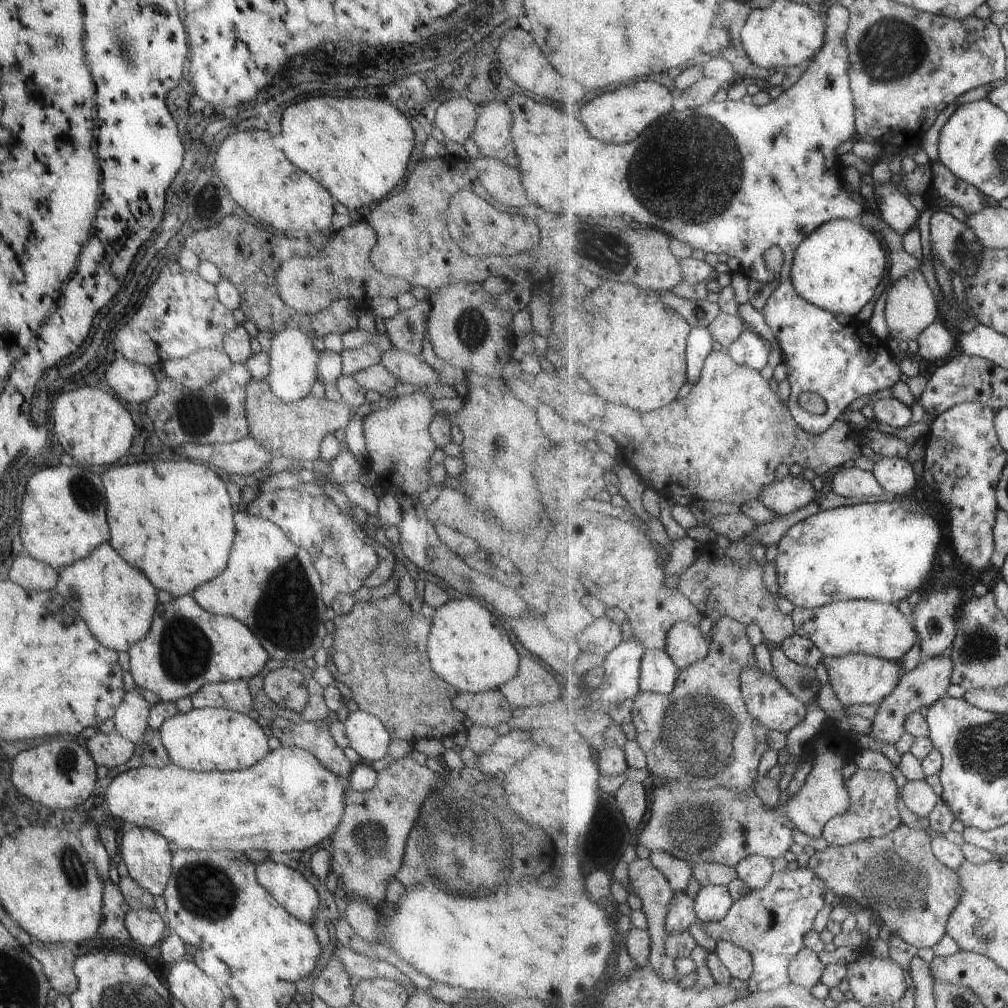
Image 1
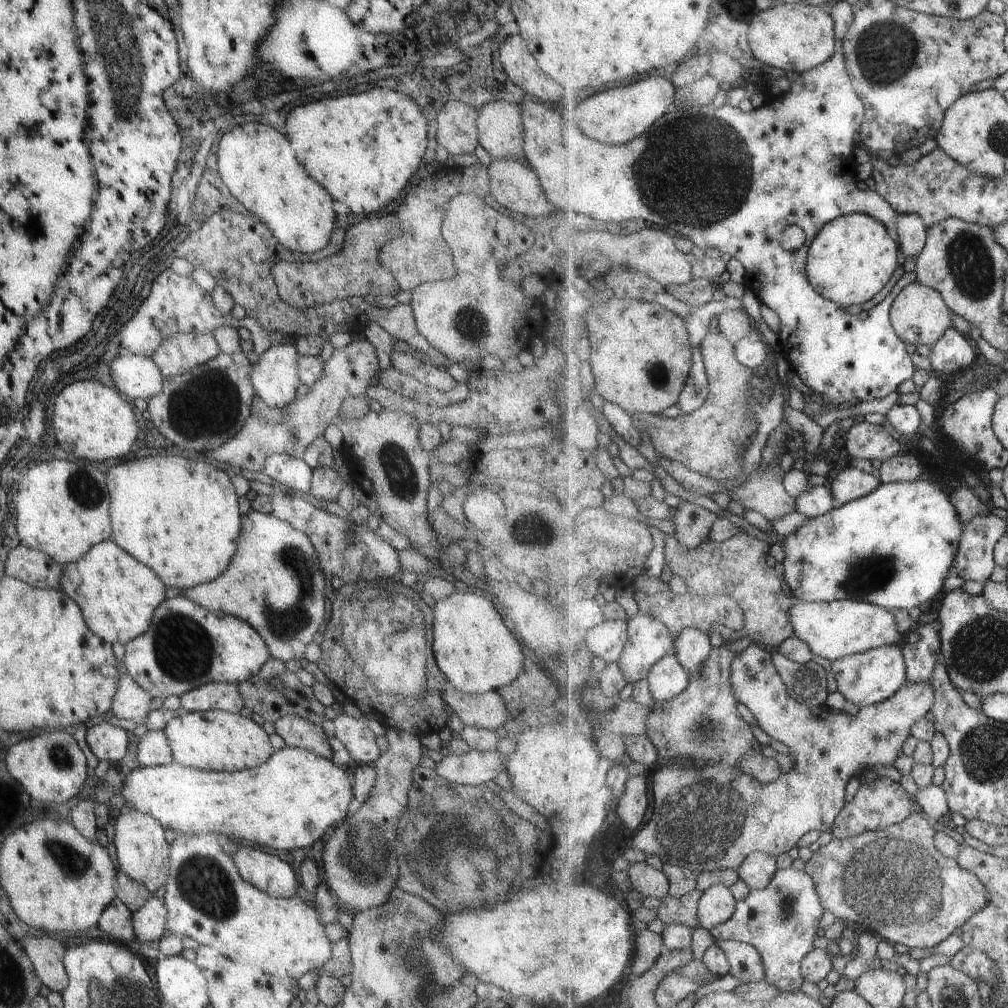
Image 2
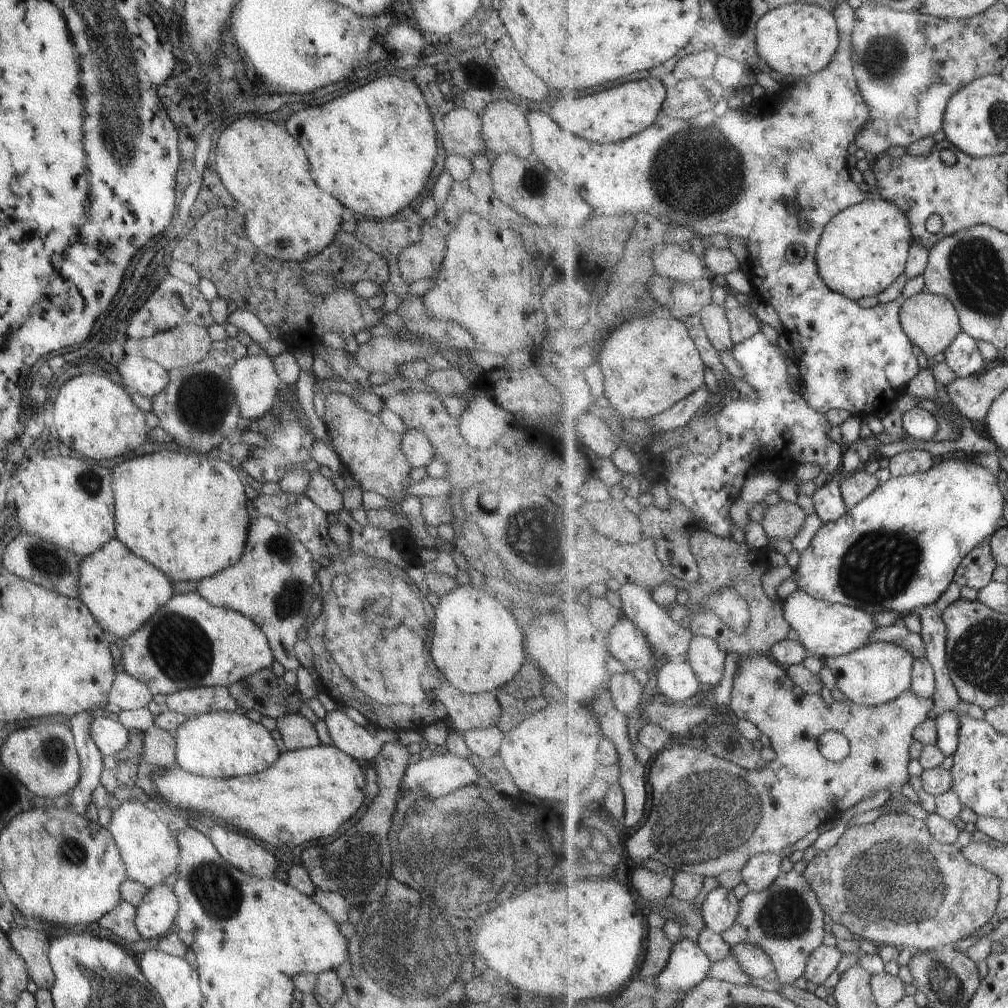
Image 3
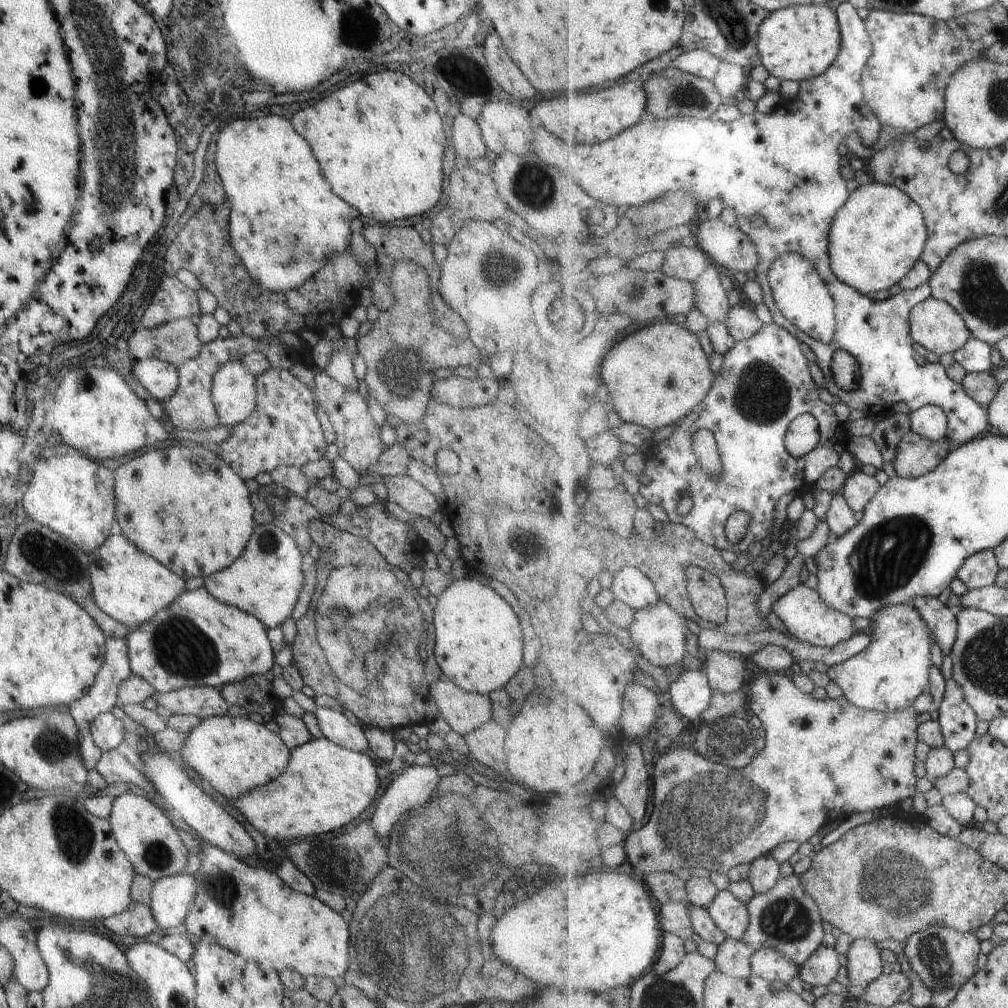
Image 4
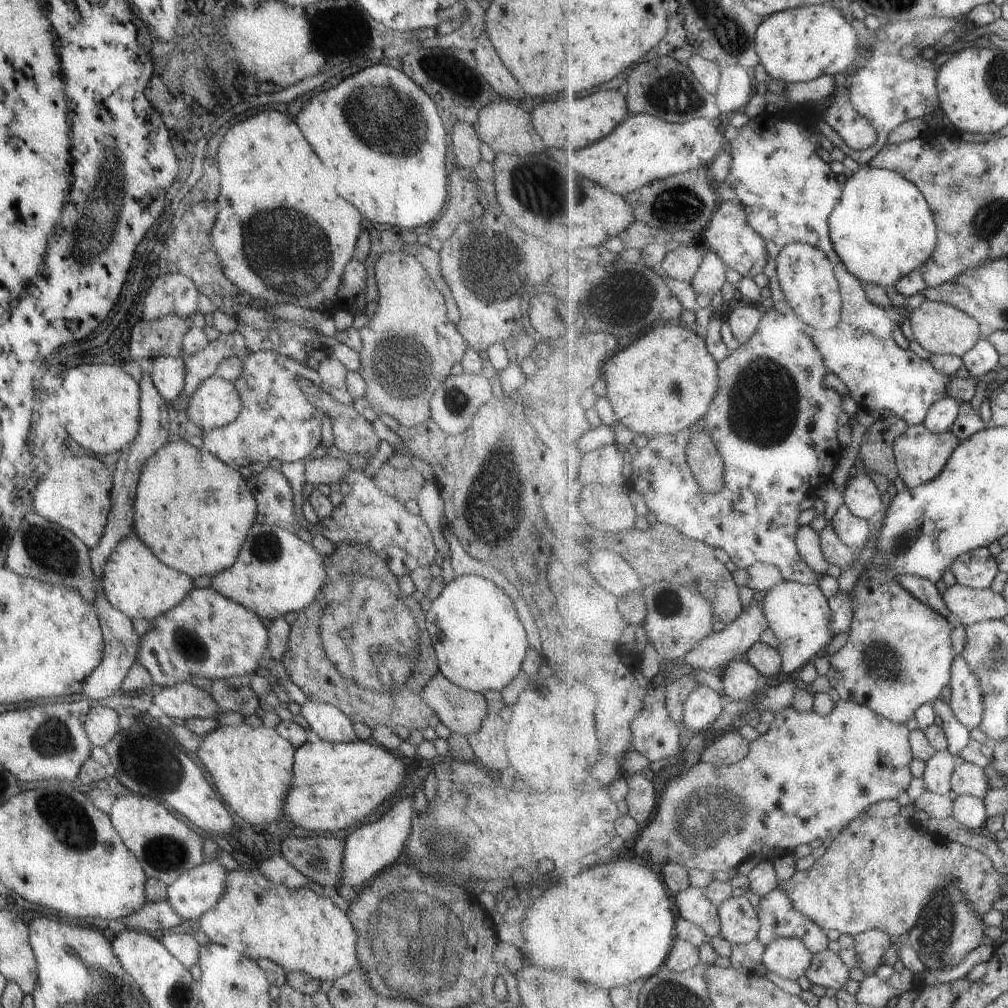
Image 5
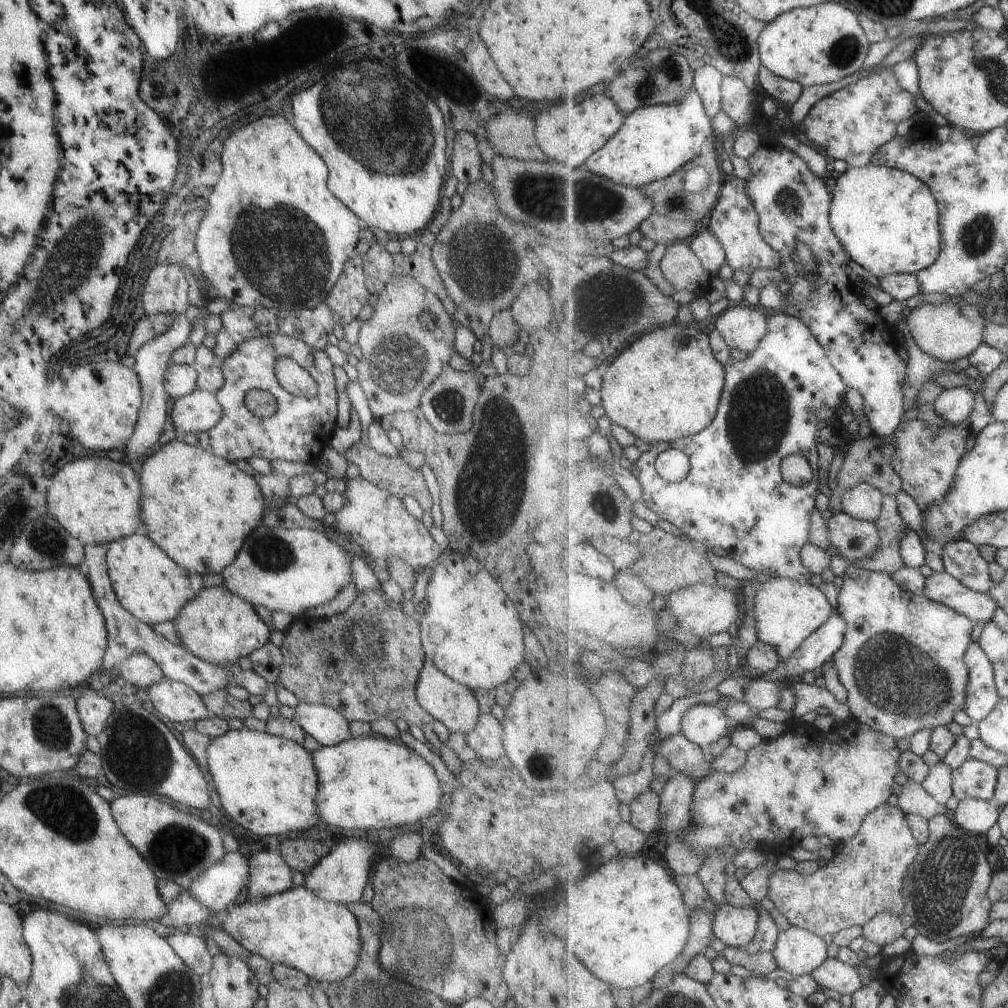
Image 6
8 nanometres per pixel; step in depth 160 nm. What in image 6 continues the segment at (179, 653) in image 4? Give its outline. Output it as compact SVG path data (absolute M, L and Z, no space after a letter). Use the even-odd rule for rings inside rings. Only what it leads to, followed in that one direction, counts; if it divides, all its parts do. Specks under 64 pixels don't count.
M222 584L203 587L179 609L171 622L179 645L193 656L217 666L237 663L241 656L248 656L252 650L263 646L271 632L257 617L252 605L231 594Z

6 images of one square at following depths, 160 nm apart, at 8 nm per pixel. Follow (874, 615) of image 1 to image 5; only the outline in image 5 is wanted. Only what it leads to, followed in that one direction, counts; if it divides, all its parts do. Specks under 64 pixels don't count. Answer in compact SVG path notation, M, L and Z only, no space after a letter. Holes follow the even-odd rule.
M784 581L767 591L763 598L763 612L769 622L781 653L781 672L793 674L808 663L813 663L817 656L823 655L825 648L833 640L832 611L827 596L821 588L796 581Z

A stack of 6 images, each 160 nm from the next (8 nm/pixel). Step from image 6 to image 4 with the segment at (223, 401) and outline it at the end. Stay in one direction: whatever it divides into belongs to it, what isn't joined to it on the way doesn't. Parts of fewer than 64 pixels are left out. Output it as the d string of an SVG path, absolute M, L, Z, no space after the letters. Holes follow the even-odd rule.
M271 366L254 376L254 381L255 408L245 420L229 427L231 436L217 445L217 456L243 480L254 478L259 472L271 472L281 465L299 469L301 465L323 457L327 444L313 413L313 394L305 382L295 379L287 369Z

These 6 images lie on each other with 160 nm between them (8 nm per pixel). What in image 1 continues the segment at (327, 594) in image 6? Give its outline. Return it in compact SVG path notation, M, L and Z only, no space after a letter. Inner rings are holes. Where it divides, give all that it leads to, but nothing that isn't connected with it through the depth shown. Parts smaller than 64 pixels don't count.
M247 511L233 513L233 540L226 565L217 576L189 594L207 612L234 618L245 625L270 659L304 662L326 635L320 578L309 553L295 546L268 520Z

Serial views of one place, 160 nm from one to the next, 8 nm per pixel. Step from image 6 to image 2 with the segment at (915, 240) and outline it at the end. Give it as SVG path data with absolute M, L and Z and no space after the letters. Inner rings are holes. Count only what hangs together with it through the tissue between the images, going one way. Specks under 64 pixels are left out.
M851 213L825 225L808 252L809 282L830 301L849 308L877 296L899 266L899 248L888 228L872 216Z

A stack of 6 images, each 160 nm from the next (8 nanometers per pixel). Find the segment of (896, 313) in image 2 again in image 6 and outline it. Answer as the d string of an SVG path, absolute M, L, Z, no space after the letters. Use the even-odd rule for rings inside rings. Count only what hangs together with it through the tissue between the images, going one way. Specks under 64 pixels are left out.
M922 303L912 309L907 316L907 328L917 346L942 361L953 362L959 358L968 357L984 343L985 320L981 316L982 305L960 303L941 303L935 305Z

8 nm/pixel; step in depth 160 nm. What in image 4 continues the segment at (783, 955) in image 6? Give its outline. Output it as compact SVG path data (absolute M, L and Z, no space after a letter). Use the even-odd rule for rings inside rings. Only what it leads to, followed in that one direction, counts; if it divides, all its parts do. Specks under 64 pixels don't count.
M756 949L752 952L751 962L754 974L770 982L780 980L787 984L800 974L799 967L775 949Z

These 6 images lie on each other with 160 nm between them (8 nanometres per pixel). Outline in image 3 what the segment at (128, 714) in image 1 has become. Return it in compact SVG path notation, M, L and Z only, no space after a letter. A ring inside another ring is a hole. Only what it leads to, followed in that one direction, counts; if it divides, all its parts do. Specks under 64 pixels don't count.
M125 671L115 675L108 692L108 702L115 704L121 711L145 707L152 694L144 682L131 678Z

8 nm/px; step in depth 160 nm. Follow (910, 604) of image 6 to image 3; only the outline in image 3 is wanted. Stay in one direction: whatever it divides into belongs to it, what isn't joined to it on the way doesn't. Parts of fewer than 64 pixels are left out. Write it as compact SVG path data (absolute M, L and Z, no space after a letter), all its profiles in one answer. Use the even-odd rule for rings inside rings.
M875 642L848 655L829 657L825 665L833 672L839 690L861 706L888 703L912 690L915 658L911 650L895 643Z

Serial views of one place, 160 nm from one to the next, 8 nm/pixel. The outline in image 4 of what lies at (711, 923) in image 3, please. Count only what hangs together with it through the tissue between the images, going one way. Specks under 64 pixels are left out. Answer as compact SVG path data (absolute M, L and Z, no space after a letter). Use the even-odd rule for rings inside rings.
M725 889L714 896L707 909L710 917L729 938L735 940L743 938L751 922L747 902L738 900Z

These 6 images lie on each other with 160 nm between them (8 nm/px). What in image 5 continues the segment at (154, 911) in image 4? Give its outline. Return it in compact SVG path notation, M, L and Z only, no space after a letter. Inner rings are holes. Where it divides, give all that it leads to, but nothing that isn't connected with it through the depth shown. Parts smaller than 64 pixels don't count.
M211 860L197 864L185 874L181 874L181 877L173 880L171 885L167 885L165 897L169 902L169 906L171 906L171 910L183 921L199 918L201 914L209 911L211 906L215 906L215 902L219 898L222 898L222 894L225 892L225 876L227 876L227 872L229 870L225 869L220 862Z

